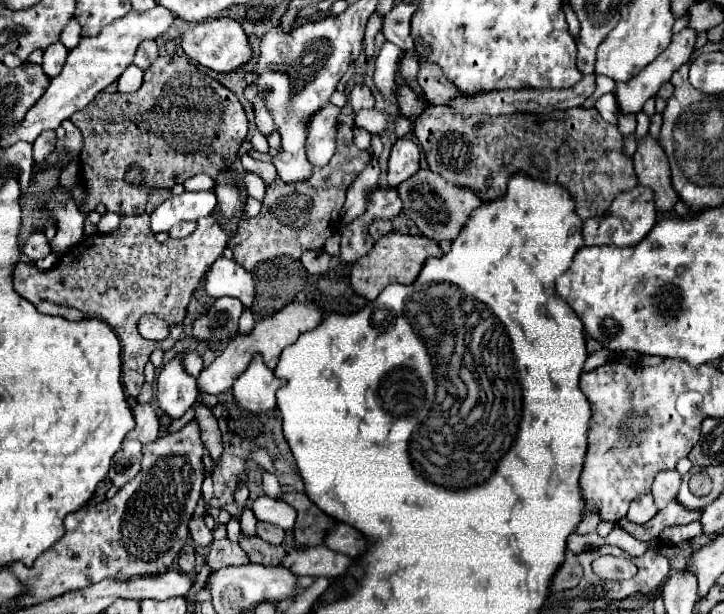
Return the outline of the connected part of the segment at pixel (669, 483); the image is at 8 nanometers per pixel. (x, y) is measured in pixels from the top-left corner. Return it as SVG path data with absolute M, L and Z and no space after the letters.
M678 470L660 472L652 484L652 496L654 496L656 506L664 508L670 500L674 500L678 496L680 484L682 484L682 476Z

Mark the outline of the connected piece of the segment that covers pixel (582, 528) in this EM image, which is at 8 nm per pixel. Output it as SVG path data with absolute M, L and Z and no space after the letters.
M584 510L582 516L584 516L584 518L582 518L580 524L576 526L576 534L588 534L588 532L594 532L596 526L598 526L598 522L600 522L600 516L596 514L596 510Z

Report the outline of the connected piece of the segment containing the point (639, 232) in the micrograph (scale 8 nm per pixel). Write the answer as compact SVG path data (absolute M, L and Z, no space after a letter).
M636 186L618 198L612 204L612 214L604 214L600 218L590 218L582 226L584 242L586 244L614 244L614 246L636 246L656 224L656 204L652 190L644 186Z

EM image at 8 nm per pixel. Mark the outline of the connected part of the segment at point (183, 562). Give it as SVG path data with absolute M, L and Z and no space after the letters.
M184 552L178 558L178 566L184 574L192 574L194 572L194 552Z

